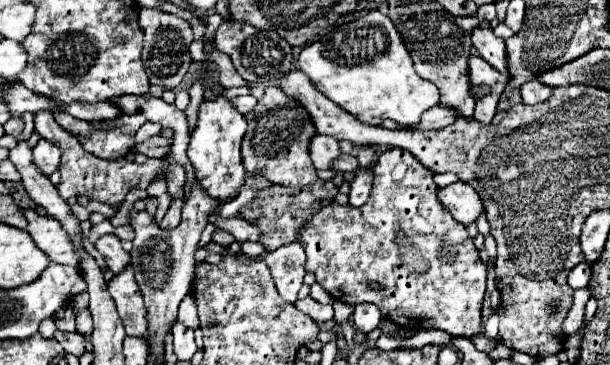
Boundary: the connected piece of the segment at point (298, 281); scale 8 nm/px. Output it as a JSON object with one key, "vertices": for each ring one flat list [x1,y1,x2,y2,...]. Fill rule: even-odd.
{"vertices":[[291,242,287,246,277,248,263,256,271,274,275,278,275,286,285,302,295,304,297,292,303,286,305,276,305,250,299,242]]}

